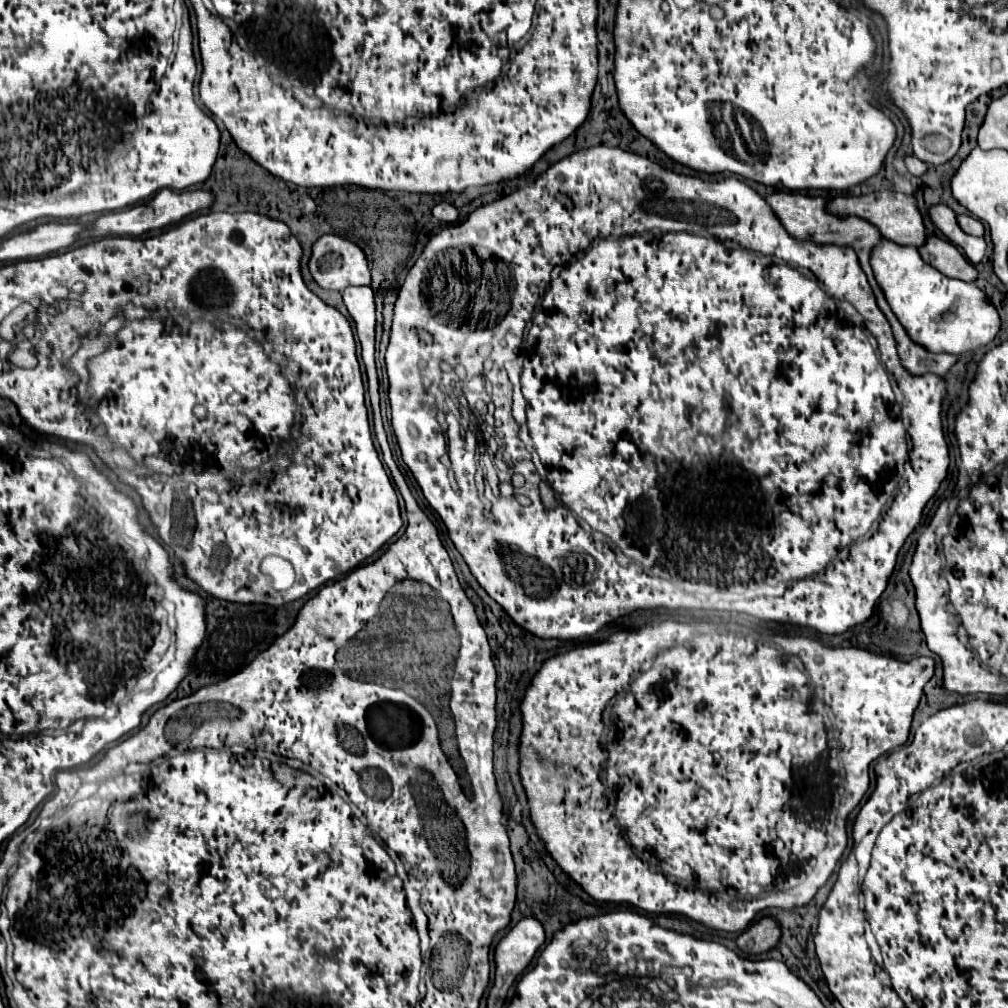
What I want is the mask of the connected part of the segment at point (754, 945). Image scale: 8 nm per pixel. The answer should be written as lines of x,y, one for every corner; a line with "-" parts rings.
763,918
737,938
737,948
741,952
747,950
749,954
761,954
767,952
769,948
775,948
779,938
781,938
779,924
773,918

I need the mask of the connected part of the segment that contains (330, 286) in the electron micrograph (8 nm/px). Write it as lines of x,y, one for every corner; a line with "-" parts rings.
327,234
313,244
313,252
309,258
309,272
313,280
325,290
343,292
347,286
369,286
371,284
371,272
369,272
363,250
357,244
345,238
333,236
333,234

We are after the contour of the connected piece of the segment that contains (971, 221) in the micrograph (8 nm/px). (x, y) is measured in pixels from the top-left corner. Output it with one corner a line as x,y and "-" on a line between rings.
961,214
961,216
957,216
957,222
959,222
959,228
961,228
963,232
967,232
967,234
971,234
971,236
983,236
983,226
981,226
979,220

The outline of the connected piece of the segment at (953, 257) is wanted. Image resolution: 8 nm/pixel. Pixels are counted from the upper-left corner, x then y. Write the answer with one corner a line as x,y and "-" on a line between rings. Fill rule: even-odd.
927,234
925,244
917,248
921,258
941,270
949,278
973,282
977,278
977,270
971,262
965,260
965,256
949,242
943,238
937,238
933,234

